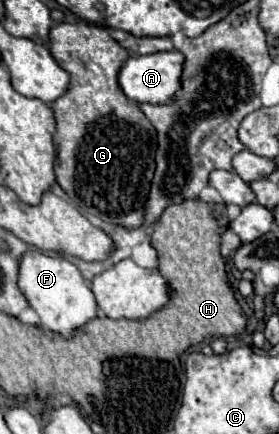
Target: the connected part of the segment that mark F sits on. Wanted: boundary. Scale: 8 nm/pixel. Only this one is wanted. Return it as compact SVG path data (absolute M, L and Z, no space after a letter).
M26 251L20 259L18 287L28 299L30 307L40 315L42 327L70 339L88 321L98 317L98 305L88 287L88 281L80 275L78 267L62 257L48 257L40 251Z

